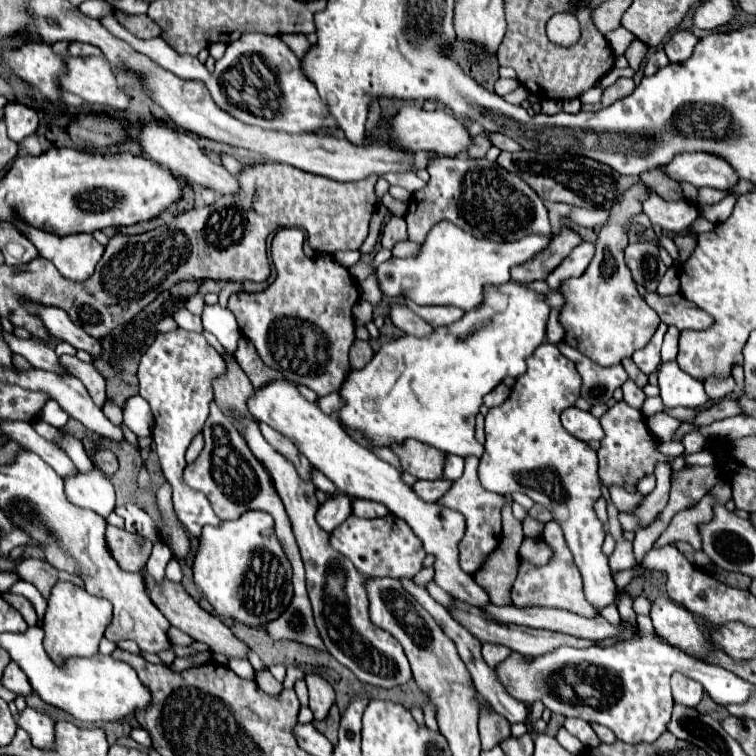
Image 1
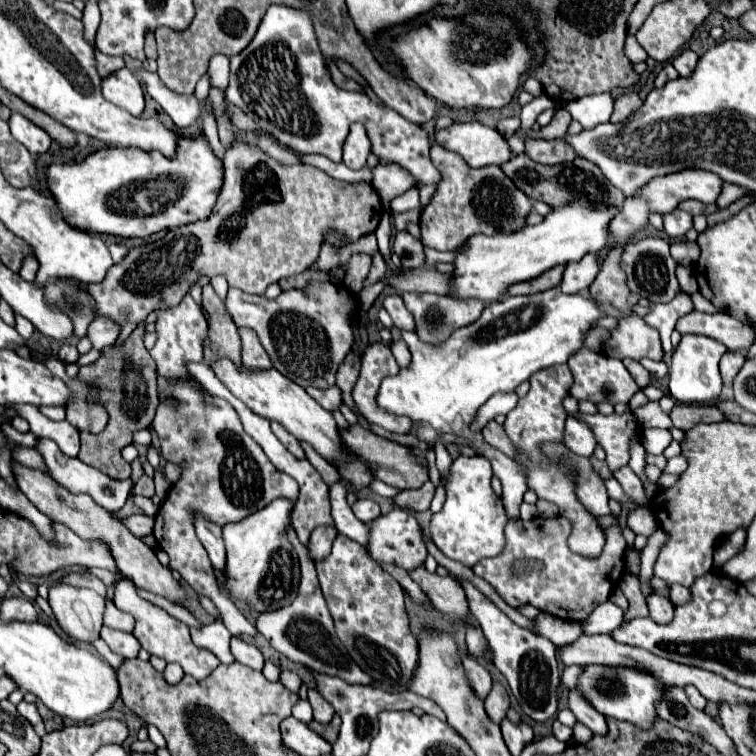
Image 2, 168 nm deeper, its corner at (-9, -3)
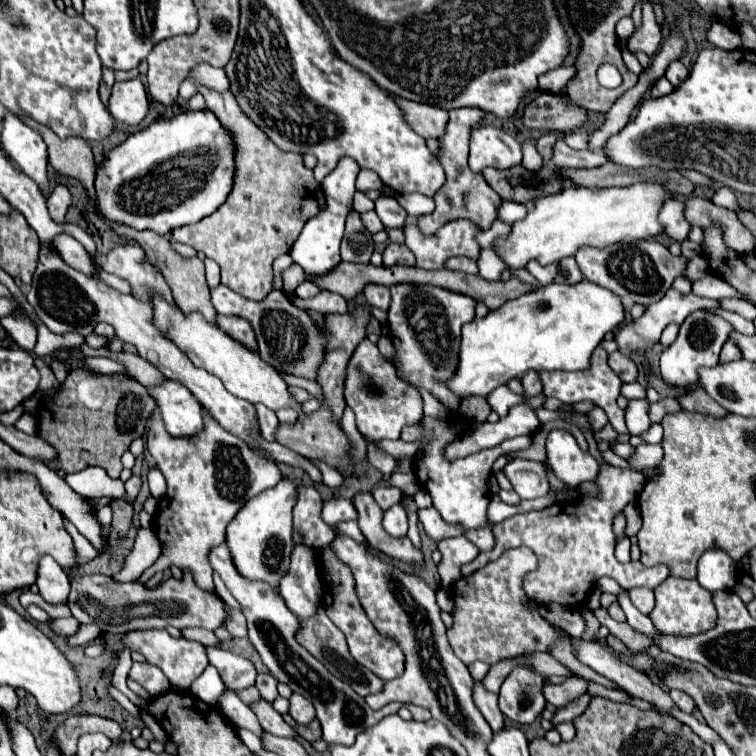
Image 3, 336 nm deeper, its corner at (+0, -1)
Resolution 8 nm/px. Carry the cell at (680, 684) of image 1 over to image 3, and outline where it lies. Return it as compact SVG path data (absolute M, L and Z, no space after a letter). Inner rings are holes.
M670 690L670 698L674 700L674 704L676 704L680 710L684 710L684 712L688 712L688 714L692 714L692 710L696 708L696 706L694 706L694 700L692 700L688 694L680 692L680 690Z

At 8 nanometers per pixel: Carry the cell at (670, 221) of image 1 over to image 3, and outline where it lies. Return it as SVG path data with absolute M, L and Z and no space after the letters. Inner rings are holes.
M674 198L668 200L660 210L660 222L666 228L666 234L678 242L684 242L690 234L690 224L684 218L684 202Z

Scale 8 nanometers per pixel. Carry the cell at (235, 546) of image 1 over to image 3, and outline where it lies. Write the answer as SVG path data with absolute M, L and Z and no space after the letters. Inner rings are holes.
M282 478L276 488L264 490L260 496L248 500L234 520L228 524L226 544L238 572L250 580L266 580L278 584L288 570L292 542L292 508L298 500L298 486L290 478Z

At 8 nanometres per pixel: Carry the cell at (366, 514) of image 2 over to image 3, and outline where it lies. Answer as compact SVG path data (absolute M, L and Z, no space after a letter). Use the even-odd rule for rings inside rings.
M330 498L322 504L322 512L320 512L322 520L330 526L336 526L344 520L356 520L356 508L350 500L342 500L342 498Z

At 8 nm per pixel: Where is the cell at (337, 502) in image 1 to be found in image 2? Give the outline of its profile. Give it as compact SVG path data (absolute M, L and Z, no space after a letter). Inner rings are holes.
M317 526L317 530L313 530L311 534L311 542L309 542L309 554L313 560L325 558L331 550L331 544L335 540L339 532L335 530L335 526Z

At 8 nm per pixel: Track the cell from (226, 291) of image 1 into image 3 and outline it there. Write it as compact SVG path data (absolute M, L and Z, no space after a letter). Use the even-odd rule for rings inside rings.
M285 254L281 257L278 257L273 262L273 273L274 273L274 288L282 290L282 271L288 268L294 263L293 259L290 257L290 254Z

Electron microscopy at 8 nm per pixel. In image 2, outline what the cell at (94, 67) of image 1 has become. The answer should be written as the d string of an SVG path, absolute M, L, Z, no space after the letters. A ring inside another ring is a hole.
M129 68L117 70L101 80L101 90L107 102L125 108L129 114L139 116L145 108L143 100L143 88L135 74Z

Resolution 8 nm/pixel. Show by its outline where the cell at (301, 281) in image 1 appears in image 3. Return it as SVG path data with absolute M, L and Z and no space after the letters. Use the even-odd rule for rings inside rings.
M220 284L210 290L210 298L218 314L244 316L252 322L258 340L258 352L264 362L272 364L276 370L290 372L294 376L302 376L308 380L316 378L316 368L320 366L320 360L324 356L324 338L314 326L314 320L306 312L298 310L282 290L272 290L262 302L254 302Z

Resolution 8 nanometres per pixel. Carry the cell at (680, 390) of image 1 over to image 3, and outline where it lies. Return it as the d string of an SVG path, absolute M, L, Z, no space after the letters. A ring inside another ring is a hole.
M706 310L692 312L682 322L678 338L660 356L660 372L662 372L664 382L670 386L680 386L680 388L696 384L698 366L716 366L720 350L732 332L734 332L732 324L726 322L724 318L720 318L712 312L706 312Z

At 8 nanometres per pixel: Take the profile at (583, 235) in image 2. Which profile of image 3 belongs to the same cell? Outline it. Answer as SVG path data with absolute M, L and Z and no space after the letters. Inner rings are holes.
M638 182L626 188L564 188L558 194L536 198L524 220L512 226L510 236L496 248L496 254L508 268L524 268L528 260L552 264L564 256L572 256L580 244L604 248L624 238L642 240L656 238L664 232L658 222L658 212L666 200L674 198L662 184Z

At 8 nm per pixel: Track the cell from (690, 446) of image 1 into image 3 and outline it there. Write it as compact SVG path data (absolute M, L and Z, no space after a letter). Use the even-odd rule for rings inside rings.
M652 424L650 430L646 430L646 432L640 434L640 438L642 438L646 444L660 444L660 440L662 440L662 430L660 430L658 424Z

